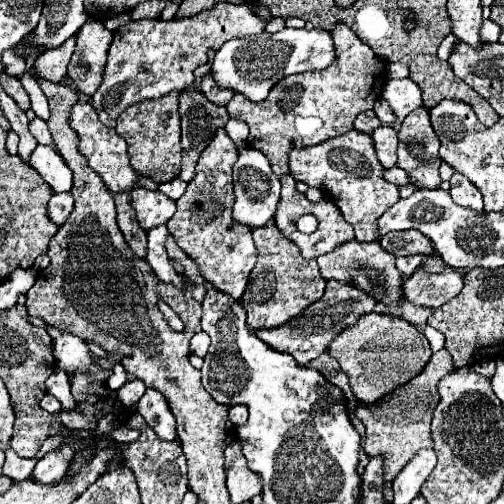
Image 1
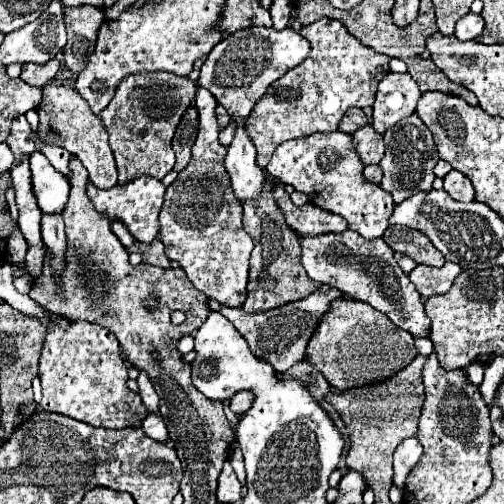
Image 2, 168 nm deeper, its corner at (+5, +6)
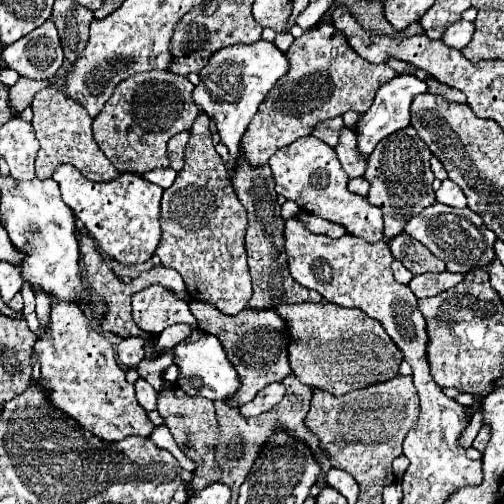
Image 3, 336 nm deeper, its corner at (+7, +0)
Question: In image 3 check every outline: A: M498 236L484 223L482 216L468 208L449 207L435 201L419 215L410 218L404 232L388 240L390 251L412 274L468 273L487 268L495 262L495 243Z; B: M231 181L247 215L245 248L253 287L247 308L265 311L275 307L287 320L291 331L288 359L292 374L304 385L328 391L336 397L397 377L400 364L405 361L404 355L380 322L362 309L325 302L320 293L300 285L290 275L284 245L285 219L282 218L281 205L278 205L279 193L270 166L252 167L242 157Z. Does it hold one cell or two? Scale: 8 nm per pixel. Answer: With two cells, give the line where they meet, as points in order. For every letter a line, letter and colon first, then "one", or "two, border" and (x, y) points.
A: two, border (404, 232), (419, 240), (435, 254), (445, 264), (447, 270)
B: two, border (323, 300), (318, 302), (283, 303), (274, 306)

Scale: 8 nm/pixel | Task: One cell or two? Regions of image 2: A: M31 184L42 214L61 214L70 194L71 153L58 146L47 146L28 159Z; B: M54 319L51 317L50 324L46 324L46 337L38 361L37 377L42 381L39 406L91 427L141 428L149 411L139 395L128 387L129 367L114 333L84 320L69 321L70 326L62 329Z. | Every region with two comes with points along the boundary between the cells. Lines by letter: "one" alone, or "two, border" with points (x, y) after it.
A: two, border (42, 150), (45, 158), (68, 180)
B: one

